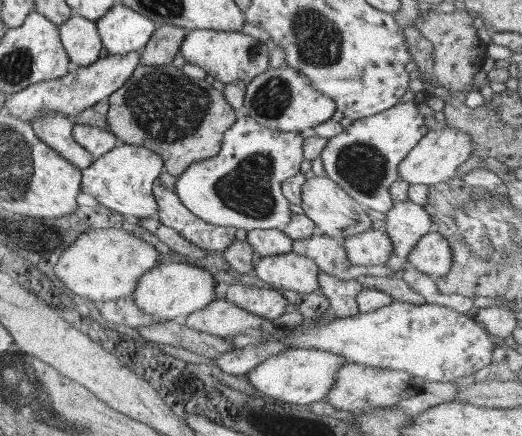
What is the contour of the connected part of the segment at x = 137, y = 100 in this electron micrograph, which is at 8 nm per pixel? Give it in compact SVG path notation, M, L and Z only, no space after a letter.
M139 64L133 75L109 97L107 125L118 142L137 144L158 153L164 169L180 176L193 162L220 152L225 131L237 117L221 90L200 79L189 78L182 69L165 64Z

